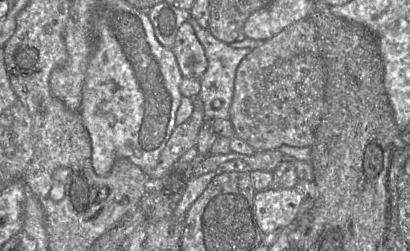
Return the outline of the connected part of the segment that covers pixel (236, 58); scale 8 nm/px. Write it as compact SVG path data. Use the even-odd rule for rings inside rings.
M192 17L189 18L188 22L192 25L208 60L208 67L199 79L198 97L204 105L205 119L214 119L213 101L223 101L224 106L227 106L229 111L237 67L253 49L232 48L229 44L215 38L208 28L200 26Z

